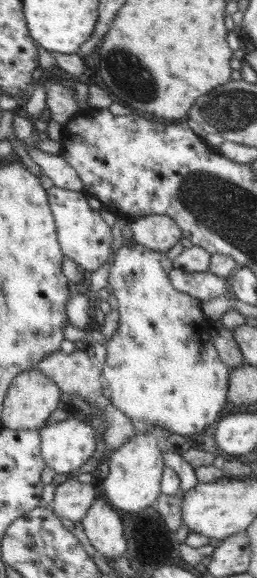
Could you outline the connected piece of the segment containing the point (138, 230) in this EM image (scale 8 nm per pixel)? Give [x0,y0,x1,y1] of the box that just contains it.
[127,215,183,253]

